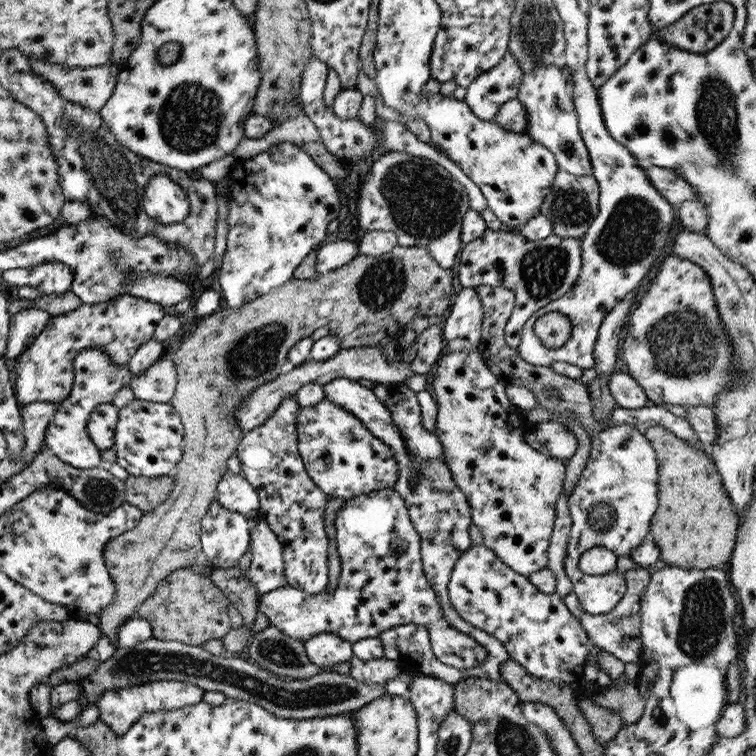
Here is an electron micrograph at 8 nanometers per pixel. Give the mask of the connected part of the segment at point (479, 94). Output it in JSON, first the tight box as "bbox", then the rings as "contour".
{"bbox":[463,50,522,121],"contour":[[[506,50],[495,66],[466,86],[463,101],[479,120],[493,121],[497,110],[508,100],[516,98],[522,76],[516,58]]]}

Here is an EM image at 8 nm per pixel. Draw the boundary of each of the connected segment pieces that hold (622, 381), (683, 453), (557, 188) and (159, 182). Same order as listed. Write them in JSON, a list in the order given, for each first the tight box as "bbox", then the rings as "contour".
[{"bbox":[607,373,651,410],"contour":[[[611,373],[607,384],[609,394],[618,408],[634,410],[651,406],[643,389],[628,373]]]},{"bbox":[642,425,738,570],"contour":[[[646,425],[642,428],[642,435],[653,447],[657,459],[658,504],[651,517],[648,538],[659,550],[659,565],[703,570],[725,564],[734,548],[738,520],[715,465],[708,461],[705,451],[689,445],[661,425]]]},{"bbox":[539,170,598,238],"contour":[[[558,170],[553,184],[539,206],[539,214],[551,221],[553,234],[561,238],[580,238],[598,213],[598,186],[592,174],[573,176]]]},{"bbox":[142,173,187,224],"contour":[[[157,173],[149,177],[142,198],[143,212],[159,224],[181,222],[187,216],[187,193],[167,175]]]}]

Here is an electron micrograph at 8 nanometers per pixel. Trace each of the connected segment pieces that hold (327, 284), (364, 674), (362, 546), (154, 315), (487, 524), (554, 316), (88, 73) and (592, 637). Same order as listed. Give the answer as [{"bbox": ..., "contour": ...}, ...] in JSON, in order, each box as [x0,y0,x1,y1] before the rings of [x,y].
[{"bbox":[97,245,453,649],"contour":[[[395,245],[390,251],[385,254],[375,255],[375,256],[363,256],[357,255],[355,258],[351,259],[347,265],[341,266],[329,273],[318,274],[317,278],[312,280],[287,280],[283,285],[278,286],[278,288],[269,290],[264,296],[260,298],[255,298],[252,302],[247,302],[240,310],[227,311],[226,309],[219,308],[207,317],[203,317],[203,322],[193,330],[193,333],[189,335],[187,340],[183,340],[179,344],[179,348],[175,350],[171,361],[175,365],[175,378],[176,378],[176,388],[174,390],[174,396],[168,403],[179,416],[180,423],[182,424],[182,450],[183,455],[177,463],[177,473],[173,476],[173,486],[169,489],[167,497],[155,506],[155,509],[142,513],[141,518],[138,523],[132,528],[127,530],[125,533],[119,534],[117,538],[111,538],[112,540],[105,546],[103,552],[103,561],[105,561],[105,566],[107,567],[107,572],[110,578],[115,584],[115,596],[111,599],[111,603],[107,605],[107,608],[101,609],[97,613],[97,617],[100,620],[97,623],[97,628],[101,632],[101,636],[107,636],[109,642],[113,644],[115,649],[115,640],[117,640],[117,630],[119,626],[123,625],[126,620],[129,620],[132,616],[135,616],[136,608],[154,591],[154,588],[163,581],[165,577],[174,570],[185,569],[185,568],[199,568],[199,567],[209,567],[209,569],[214,570],[215,566],[209,562],[207,556],[203,554],[200,548],[200,528],[201,528],[201,517],[205,515],[209,503],[213,501],[215,494],[215,487],[217,486],[217,481],[221,479],[221,475],[226,471],[227,459],[234,454],[237,443],[239,439],[243,437],[243,430],[239,430],[239,426],[235,426],[233,422],[232,413],[234,409],[242,402],[243,398],[246,398],[253,389],[257,386],[261,386],[271,380],[275,380],[286,368],[286,357],[288,351],[303,338],[309,337],[314,330],[321,327],[330,328],[330,332],[335,331],[336,328],[341,328],[341,340],[347,340],[347,349],[355,349],[358,347],[371,347],[372,345],[377,345],[383,340],[394,339],[399,333],[403,332],[406,328],[407,322],[413,316],[440,316],[449,307],[449,297],[453,295],[453,272],[447,270],[446,268],[439,267],[435,263],[435,259],[429,254],[429,250],[424,246],[397,246]]]},{"bbox":[348,654,400,685],"contour":[[[352,654],[348,662],[351,666],[348,675],[367,685],[373,683],[385,684],[400,673],[397,661],[389,660],[384,656],[371,660],[361,660]]]},{"bbox":[256,488,487,670],"contour":[[[386,488],[345,499],[335,515],[335,541],[340,558],[340,577],[337,578],[335,588],[331,592],[323,590],[309,594],[286,584],[263,594],[263,597],[258,598],[256,610],[267,617],[269,625],[279,629],[285,636],[303,642],[317,633],[327,632],[336,634],[351,644],[362,638],[375,638],[393,626],[413,623],[423,626],[432,634],[430,647],[439,662],[457,670],[479,666],[485,662],[487,649],[483,649],[475,639],[452,629],[443,618],[435,592],[431,590],[422,571],[419,535],[413,529],[407,516],[407,507],[399,493]]]},{"bbox":[9,295,167,407],"contour":[[[123,295],[101,304],[82,303],[71,312],[50,316],[43,331],[9,365],[16,402],[21,407],[33,402],[59,403],[64,400],[73,383],[73,357],[81,349],[100,348],[113,363],[127,365],[135,350],[152,338],[157,321],[167,311],[146,299]]]},{"bbox":[431,350,566,577],"contour":[[[479,350],[448,352],[434,363],[431,390],[436,405],[435,426],[432,430],[441,444],[442,459],[453,482],[465,495],[471,523],[481,533],[488,550],[517,574],[528,577],[546,567],[546,551],[554,523],[554,508],[565,478],[566,461],[541,454],[528,445],[519,429],[523,416],[505,394],[505,384],[486,366]]]},{"bbox":[533,312,571,349],"contour":[[[547,312],[534,322],[533,333],[547,349],[559,349],[571,336],[571,323],[557,312]]]},{"bbox":[29,59,117,111],"contour":[[[29,59],[29,62],[32,64],[31,71],[45,81],[51,81],[61,97],[89,110],[98,111],[107,102],[117,80],[115,62],[83,69],[51,65],[34,59]]]},{"bbox":[575,569,651,662],"contour":[[[629,569],[623,573],[625,579],[625,592],[619,602],[605,614],[587,614],[575,606],[575,618],[579,621],[580,627],[587,634],[589,642],[601,651],[607,652],[625,662],[636,661],[641,652],[640,639],[640,606],[639,600],[649,582],[651,569]]]}]

